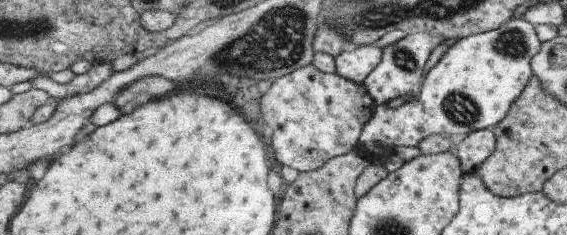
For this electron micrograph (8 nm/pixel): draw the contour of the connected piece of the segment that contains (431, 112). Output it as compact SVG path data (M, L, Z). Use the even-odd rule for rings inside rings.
M511 17L505 24L502 24L499 28L492 31L487 31L484 33L477 33L476 35L471 35L465 37L464 39L459 39L454 45L448 47L446 52L436 63L436 65L430 69L429 73L425 76L425 82L423 82L423 88L421 88L420 100L415 103L405 103L396 109L387 108L385 105L378 105L377 110L374 112L374 118L366 124L362 132L362 138L359 144L359 150L366 153L369 157L373 156L372 162L378 162L374 160L375 156L384 156L385 160L393 152L395 146L418 146L423 139L426 139L431 135L445 135L449 136L467 136L470 132L478 131L485 128L495 128L503 119L507 118L510 114L511 107L514 106L514 102L522 95L522 92L526 90L526 86L530 83L530 80L534 78L533 60L534 56L537 56L539 52L542 51L542 42L535 32L535 25L531 24L531 21L526 21L521 18Z

